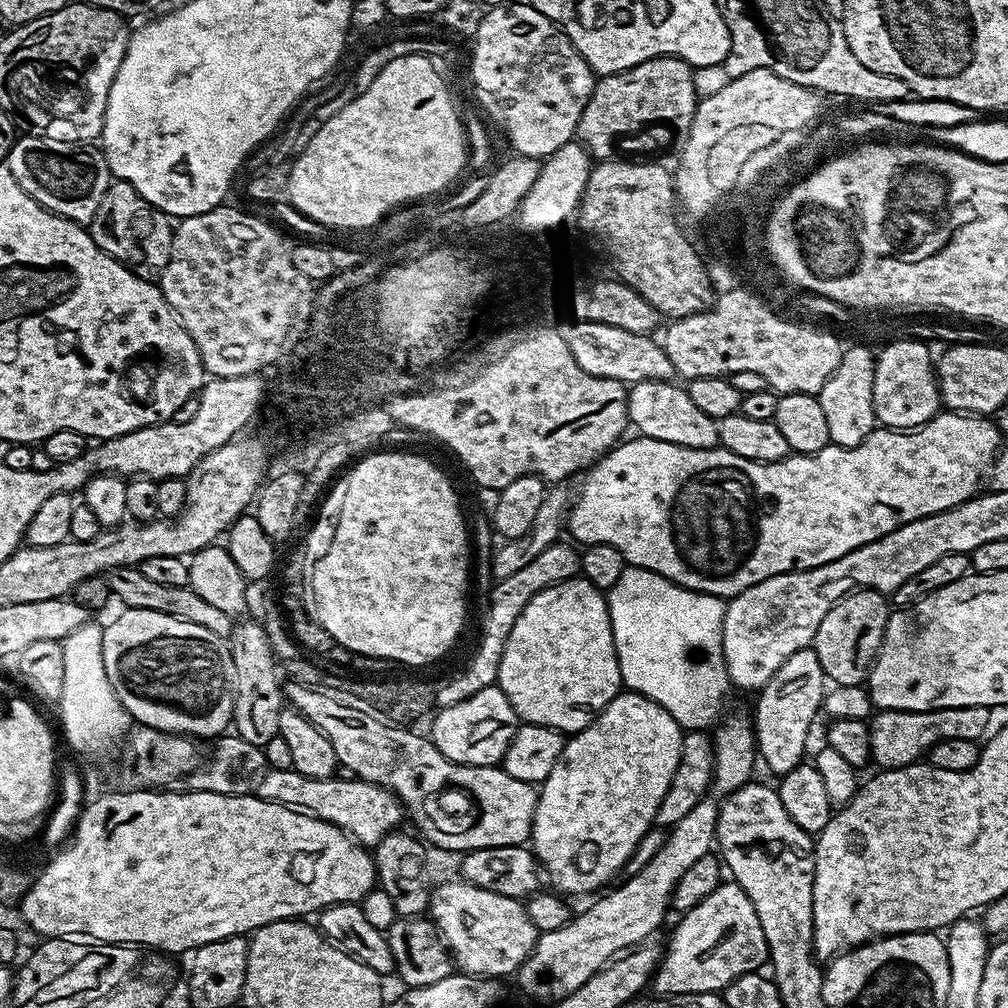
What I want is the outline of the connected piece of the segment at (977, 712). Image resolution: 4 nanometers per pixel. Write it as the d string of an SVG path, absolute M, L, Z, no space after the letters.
M982 706L943 708L925 712L877 711L870 720L872 760L880 763L879 767L884 770L904 768L907 764L917 763L921 758L927 757L928 751L938 742L946 742L946 738L979 741L989 731L988 723L991 722L992 716L993 713Z

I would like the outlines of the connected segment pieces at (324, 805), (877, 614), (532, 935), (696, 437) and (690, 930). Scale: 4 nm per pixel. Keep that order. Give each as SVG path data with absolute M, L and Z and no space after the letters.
M292 768L268 770L256 783L255 795L261 796L263 800L284 804L288 808L298 808L320 820L330 822L347 832L356 843L365 846L375 846L383 836L397 831L399 824L396 823L400 816L402 820L402 805L394 793L365 780L340 779L306 778L306 774L298 774Z
M862 588L849 592L829 610L826 618L822 618L810 646L818 654L825 677L833 685L854 687L867 681L876 655L880 653L889 615L889 597L873 588Z
M455 878L449 884L437 883L432 889L430 919L440 931L440 937L448 945L455 967L469 976L489 978L511 977L520 971L528 955L534 950L538 935L534 922L530 922L527 907L519 899L506 897L494 890L482 890L468 884L462 878Z
M639 380L638 383L628 388L628 423L641 436L646 438L658 438L658 442L670 442L674 446L686 446L687 448L715 448L720 443L720 435L718 434L718 422L714 418L710 418L706 414L702 414L702 410L698 410L698 406L694 406L694 401L690 399L687 387L676 385L672 380Z
M721 882L714 894L706 894L698 906L679 917L676 929L663 949L650 988L656 996L677 996L695 992L723 993L734 978L755 972L768 958L766 934L754 914L750 898L734 882Z

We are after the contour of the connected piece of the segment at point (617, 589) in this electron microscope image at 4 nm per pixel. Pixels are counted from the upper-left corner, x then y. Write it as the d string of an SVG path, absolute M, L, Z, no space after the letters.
M631 566L625 567L622 578L618 578L618 582L614 582L614 586L607 589L606 599L608 602L608 613L610 614L610 622L612 623L614 646L618 654L618 666L620 667L620 678L623 687L627 689L627 691L637 692L646 698L650 698L654 702L658 702L658 706L662 706L662 710L666 710L666 714L670 714L670 718L674 718L674 722L678 722L681 729L711 729L713 725L721 719L722 713L720 713L720 711L724 708L724 699L728 696L728 688L730 689L728 667L724 661L725 601L718 596L711 596L705 592L695 592L689 588L678 586L674 582L670 582L664 576L659 576L657 572L651 572L645 568L633 568Z

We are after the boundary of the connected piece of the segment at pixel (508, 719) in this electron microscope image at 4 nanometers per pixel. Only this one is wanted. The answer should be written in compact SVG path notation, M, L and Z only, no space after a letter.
M498 686L478 690L478 694L466 698L466 702L440 708L431 720L432 744L438 746L438 750L450 758L450 762L466 766L499 765L520 725L519 716Z

